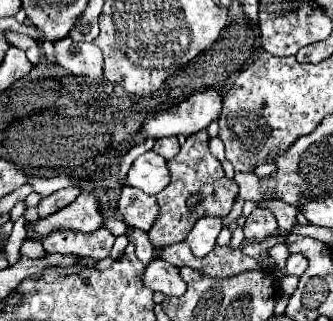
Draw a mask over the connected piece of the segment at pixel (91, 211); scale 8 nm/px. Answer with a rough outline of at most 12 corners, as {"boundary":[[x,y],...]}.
{"boundary":[[81,192],[73,204],[33,222],[39,234],[59,228],[103,228],[95,194]]}

